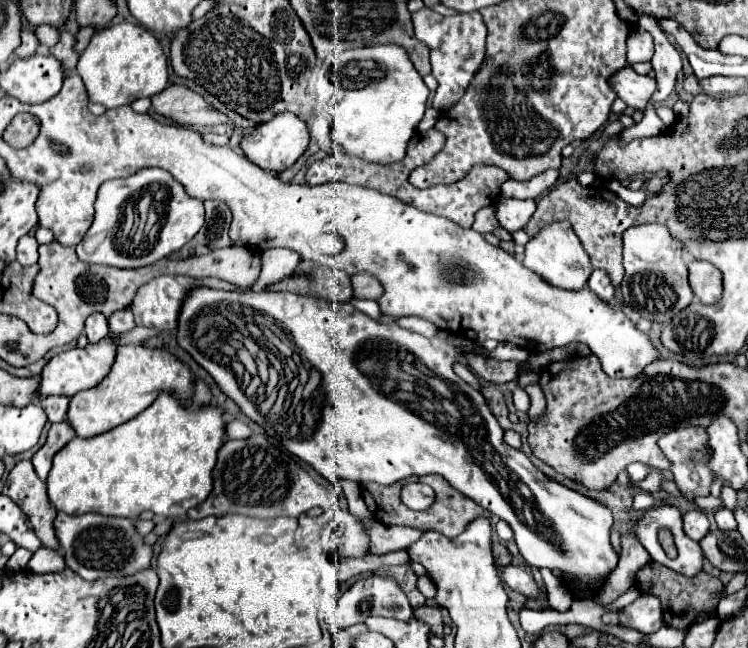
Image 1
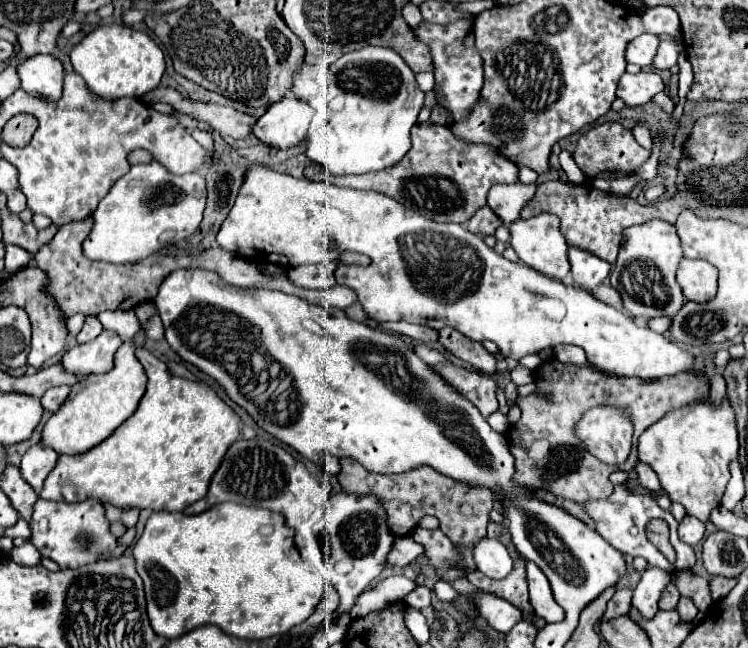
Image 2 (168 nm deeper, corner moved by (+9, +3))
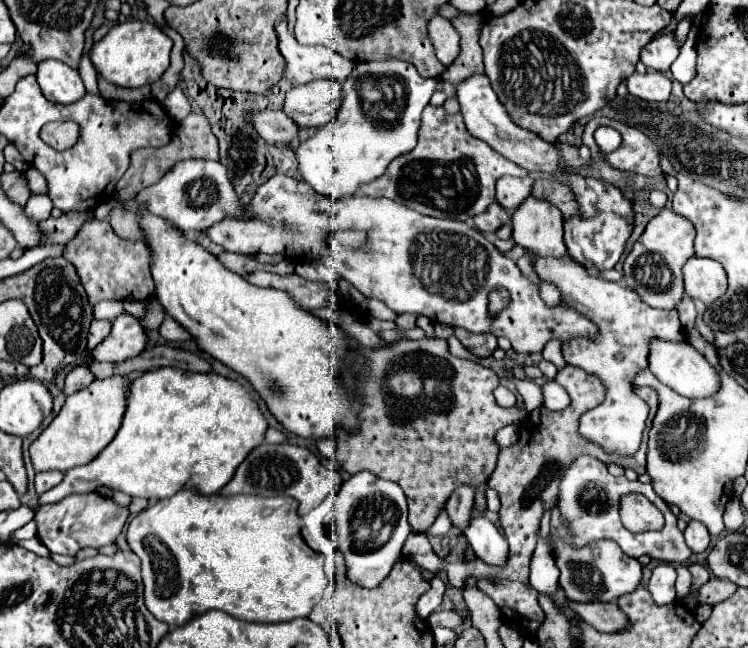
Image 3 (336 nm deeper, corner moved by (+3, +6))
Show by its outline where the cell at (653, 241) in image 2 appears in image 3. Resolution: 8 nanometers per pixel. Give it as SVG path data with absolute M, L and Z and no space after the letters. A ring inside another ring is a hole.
M661 209L649 223L645 233L635 241L631 253L625 259L623 273L625 283L633 291L641 295L645 303L657 309L675 309L675 305L683 299L683 275L681 267L689 257L693 257L693 239L695 225L687 217L679 217L671 209Z

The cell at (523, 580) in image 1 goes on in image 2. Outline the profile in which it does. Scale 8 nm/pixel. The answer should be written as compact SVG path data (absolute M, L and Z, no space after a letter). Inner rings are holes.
M483 538L477 542L473 548L473 558L479 572L493 580L503 580L513 570L513 560L507 548L495 538Z

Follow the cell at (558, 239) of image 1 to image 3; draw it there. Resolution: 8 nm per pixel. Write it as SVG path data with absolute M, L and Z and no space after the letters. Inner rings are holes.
M527 197L513 213L513 241L535 255L563 257L563 215L561 211L535 197Z

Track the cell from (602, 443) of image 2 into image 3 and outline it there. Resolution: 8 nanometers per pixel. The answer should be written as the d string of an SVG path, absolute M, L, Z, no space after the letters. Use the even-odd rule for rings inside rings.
M531 253L529 259L539 279L553 283L561 291L561 301L569 309L579 311L599 329L597 339L573 337L563 341L563 347L561 347L563 357L569 365L581 367L587 373L595 375L597 379L601 379L601 383L607 389L605 401L581 417L581 427L579 427L581 435L599 443L609 453L633 455L639 449L641 433L645 429L645 419L649 413L647 403L641 397L637 397L633 391L633 377L639 371L647 369L651 339L677 341L677 343L687 341L687 333L681 327L677 311L655 309L643 303L639 295L635 295L635 291L631 291L627 285L601 279L597 271L587 271L587 267L583 267L581 263L575 263L575 259L571 259L569 255L539 257Z

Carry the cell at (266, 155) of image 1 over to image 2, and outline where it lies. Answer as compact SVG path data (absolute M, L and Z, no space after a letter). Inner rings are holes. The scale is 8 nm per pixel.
M287 96L267 108L253 124L253 134L271 148L291 148L307 138L307 128L313 118L313 108Z

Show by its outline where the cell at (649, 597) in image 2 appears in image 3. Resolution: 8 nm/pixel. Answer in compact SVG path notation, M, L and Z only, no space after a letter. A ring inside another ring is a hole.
M659 563L653 567L653 575L649 579L647 589L651 591L657 605L675 601L675 579L677 579L677 571L673 565Z

